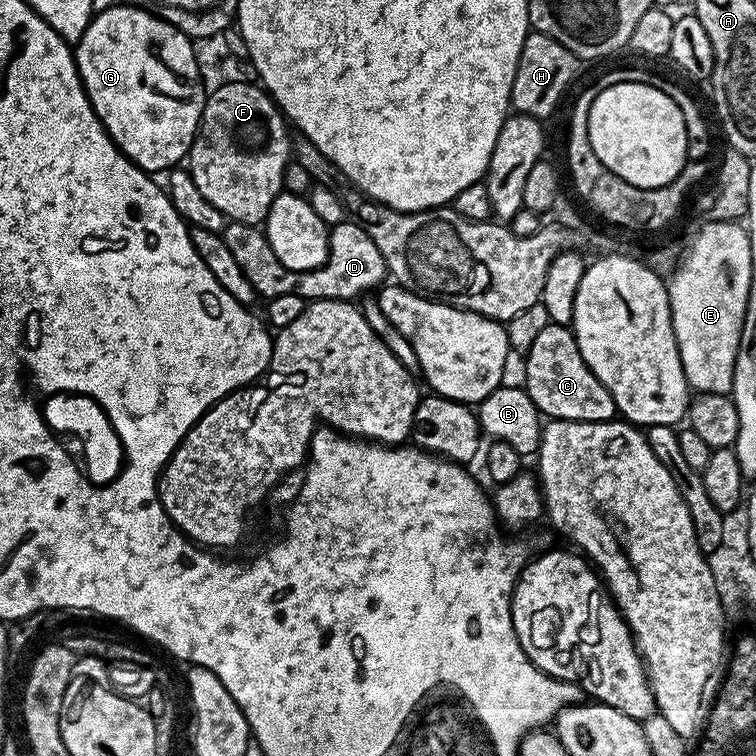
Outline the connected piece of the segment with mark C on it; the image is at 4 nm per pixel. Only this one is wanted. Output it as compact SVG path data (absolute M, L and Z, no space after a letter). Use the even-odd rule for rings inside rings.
M549 322L546 330L538 334L534 346L530 346L524 356L524 365L526 374L522 381L523 387L536 409L545 417L554 420L602 422L617 415L614 398L586 366L571 327Z

